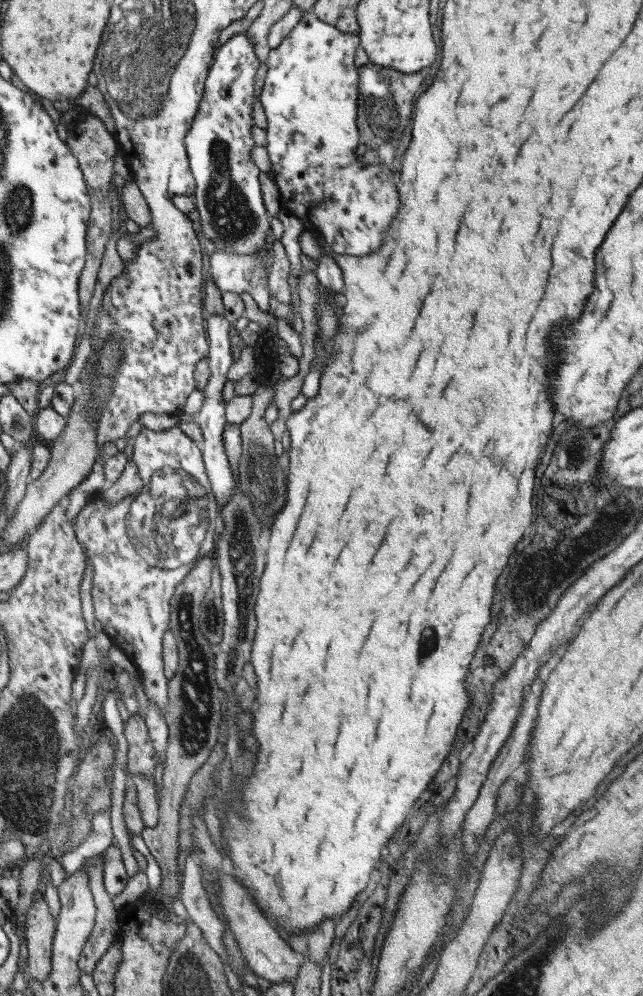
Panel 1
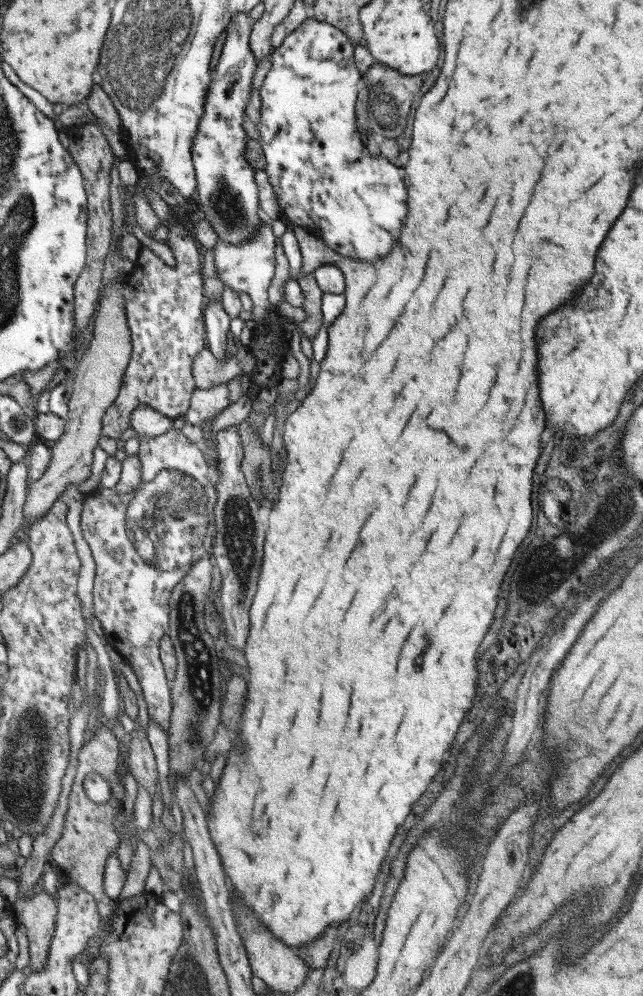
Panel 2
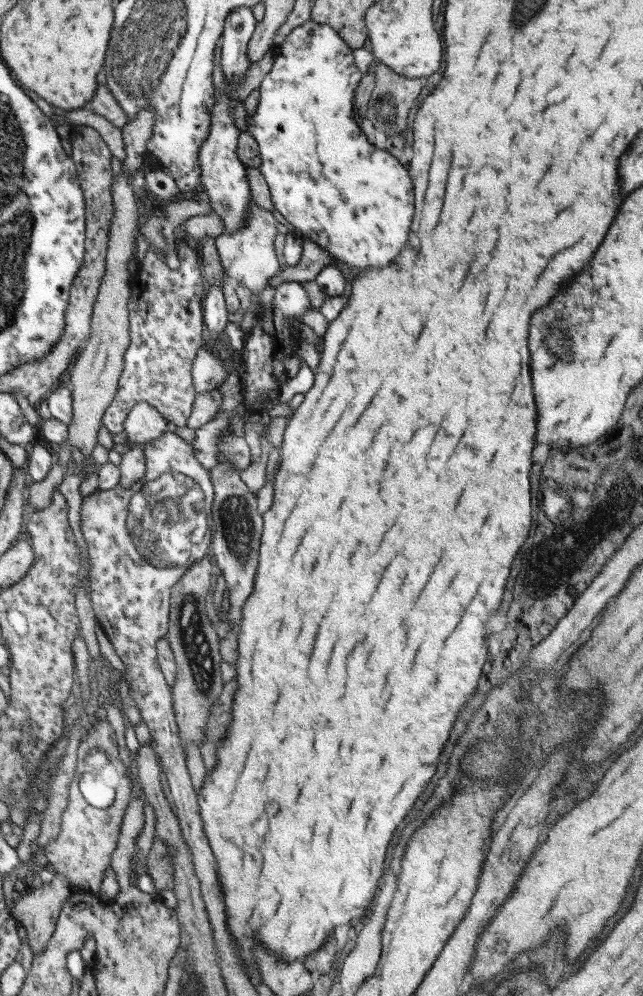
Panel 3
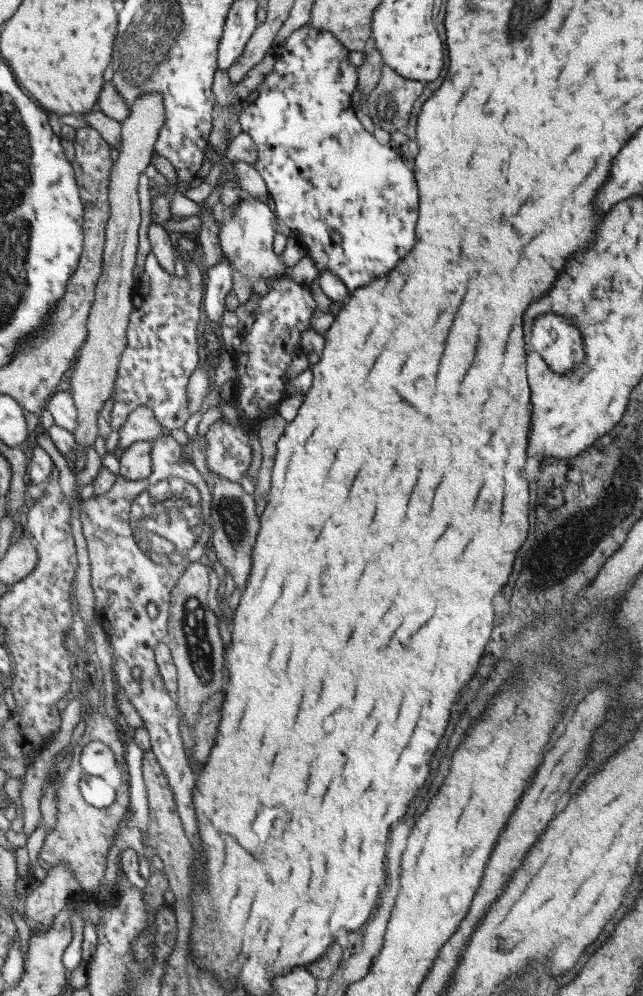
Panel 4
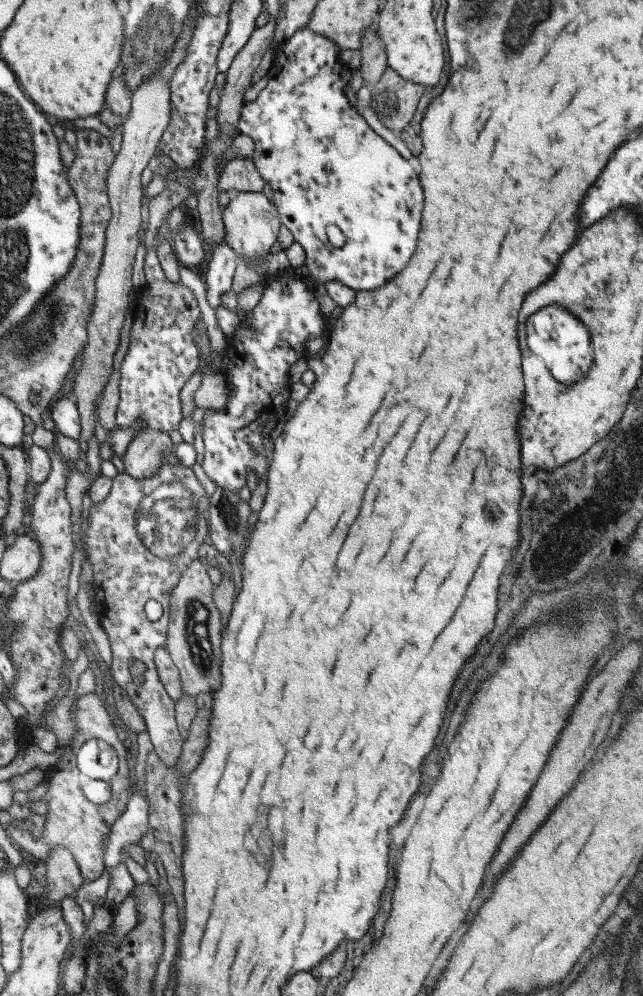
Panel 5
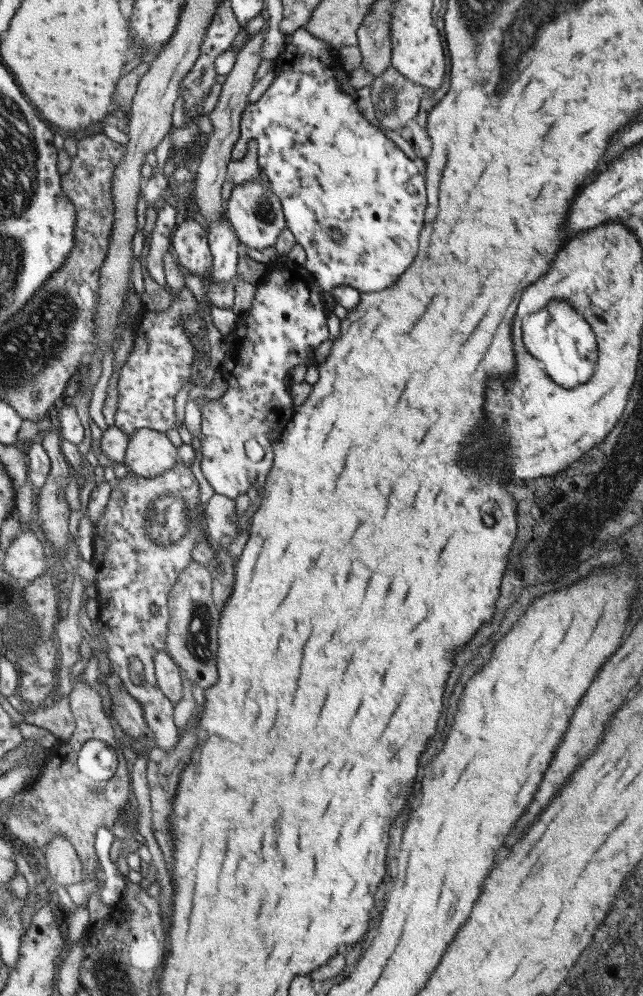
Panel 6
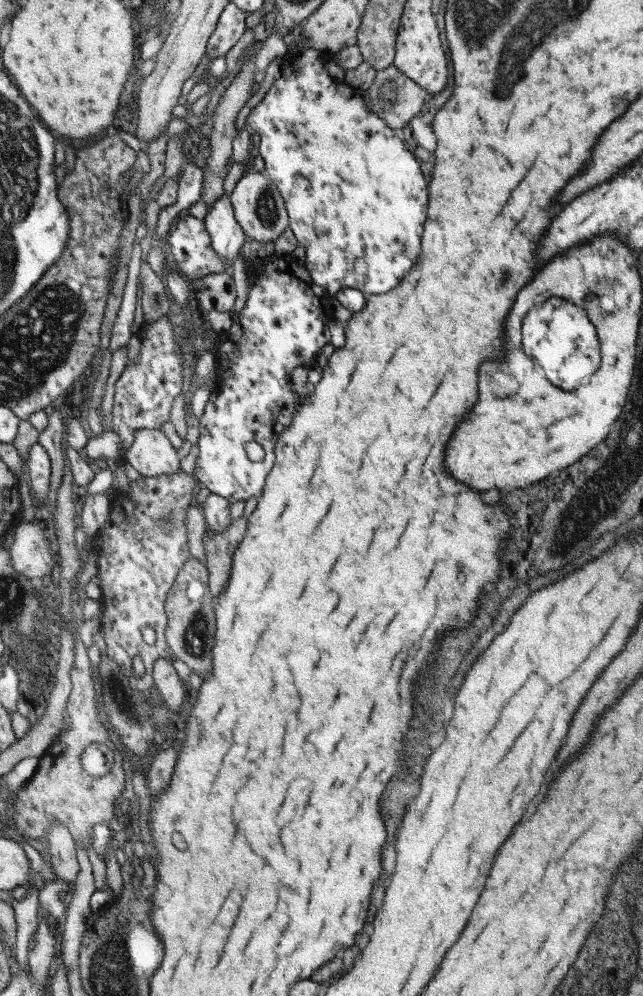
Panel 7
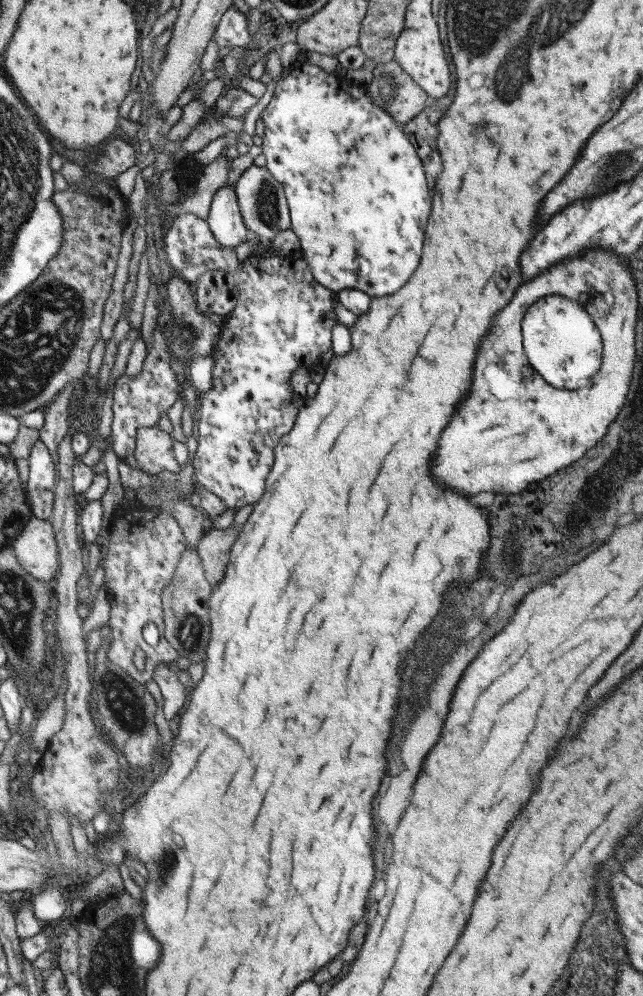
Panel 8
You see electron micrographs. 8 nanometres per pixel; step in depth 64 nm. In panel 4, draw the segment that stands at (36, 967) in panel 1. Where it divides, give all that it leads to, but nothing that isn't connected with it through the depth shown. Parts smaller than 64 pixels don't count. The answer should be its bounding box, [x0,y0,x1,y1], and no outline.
[22,866,83,933]

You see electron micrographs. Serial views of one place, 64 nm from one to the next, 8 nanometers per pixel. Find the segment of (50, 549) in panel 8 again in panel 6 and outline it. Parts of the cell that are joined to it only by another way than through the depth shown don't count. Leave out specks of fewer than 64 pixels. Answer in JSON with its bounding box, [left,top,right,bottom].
[2,525,48,581]

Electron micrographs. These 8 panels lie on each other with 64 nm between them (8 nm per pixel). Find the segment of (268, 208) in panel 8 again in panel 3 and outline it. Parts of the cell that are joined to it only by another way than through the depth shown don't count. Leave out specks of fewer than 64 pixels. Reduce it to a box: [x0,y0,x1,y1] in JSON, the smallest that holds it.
[215,203,280,297]

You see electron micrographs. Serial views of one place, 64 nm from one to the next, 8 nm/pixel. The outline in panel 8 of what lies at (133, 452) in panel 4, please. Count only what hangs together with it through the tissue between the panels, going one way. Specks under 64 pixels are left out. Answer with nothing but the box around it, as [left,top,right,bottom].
[134,425,180,476]

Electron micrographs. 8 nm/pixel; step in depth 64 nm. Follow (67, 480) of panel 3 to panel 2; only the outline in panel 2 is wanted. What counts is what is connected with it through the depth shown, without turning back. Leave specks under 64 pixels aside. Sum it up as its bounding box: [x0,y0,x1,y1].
[62,483,126,745]

